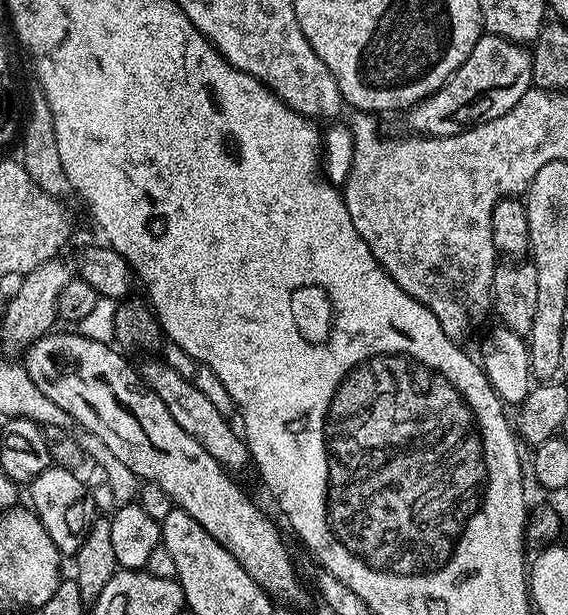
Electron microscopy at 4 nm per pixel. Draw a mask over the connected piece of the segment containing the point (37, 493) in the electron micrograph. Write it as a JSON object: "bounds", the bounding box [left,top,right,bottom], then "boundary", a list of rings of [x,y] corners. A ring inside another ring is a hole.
{"bounds":[28,465,96,557],"boundary":[[[51,465],[28,485],[29,506],[44,525],[44,529],[48,529],[48,537],[52,545],[56,545],[56,549],[66,557],[78,554],[80,545],[96,515],[93,505],[90,504],[90,495],[86,492],[85,485],[77,479],[78,477],[75,472]]]}

